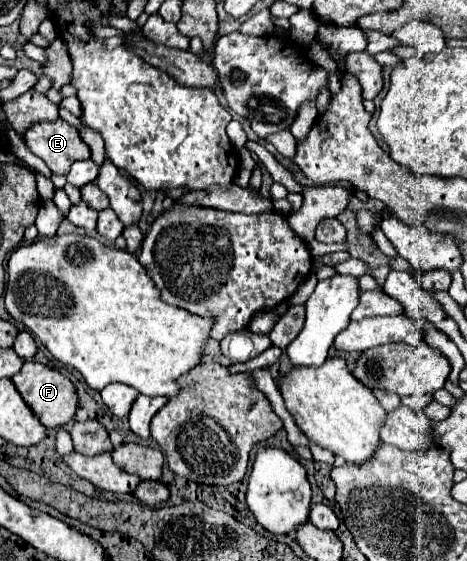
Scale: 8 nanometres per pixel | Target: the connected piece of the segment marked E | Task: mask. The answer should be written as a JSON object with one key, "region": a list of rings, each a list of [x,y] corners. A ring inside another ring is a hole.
{"region":[[[62,118],[54,122],[32,124],[32,128],[28,128],[22,138],[26,146],[38,158],[42,158],[54,174],[66,176],[72,162],[90,158],[90,148],[80,140],[76,128]]]}

